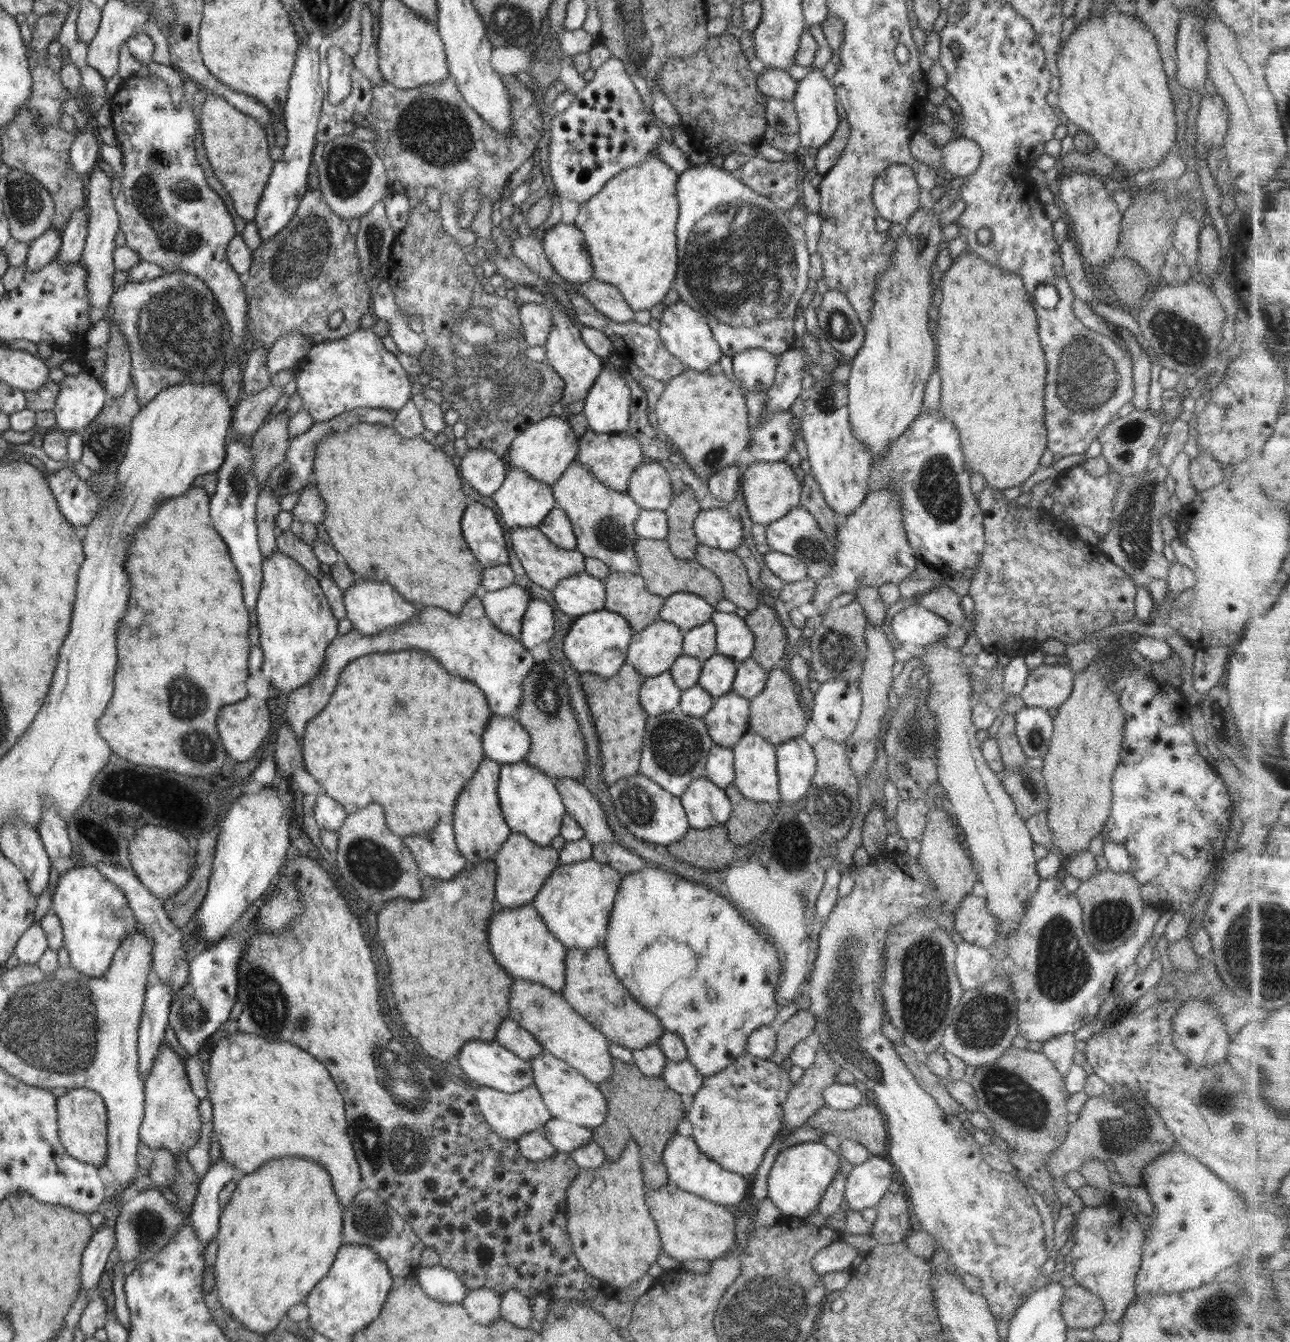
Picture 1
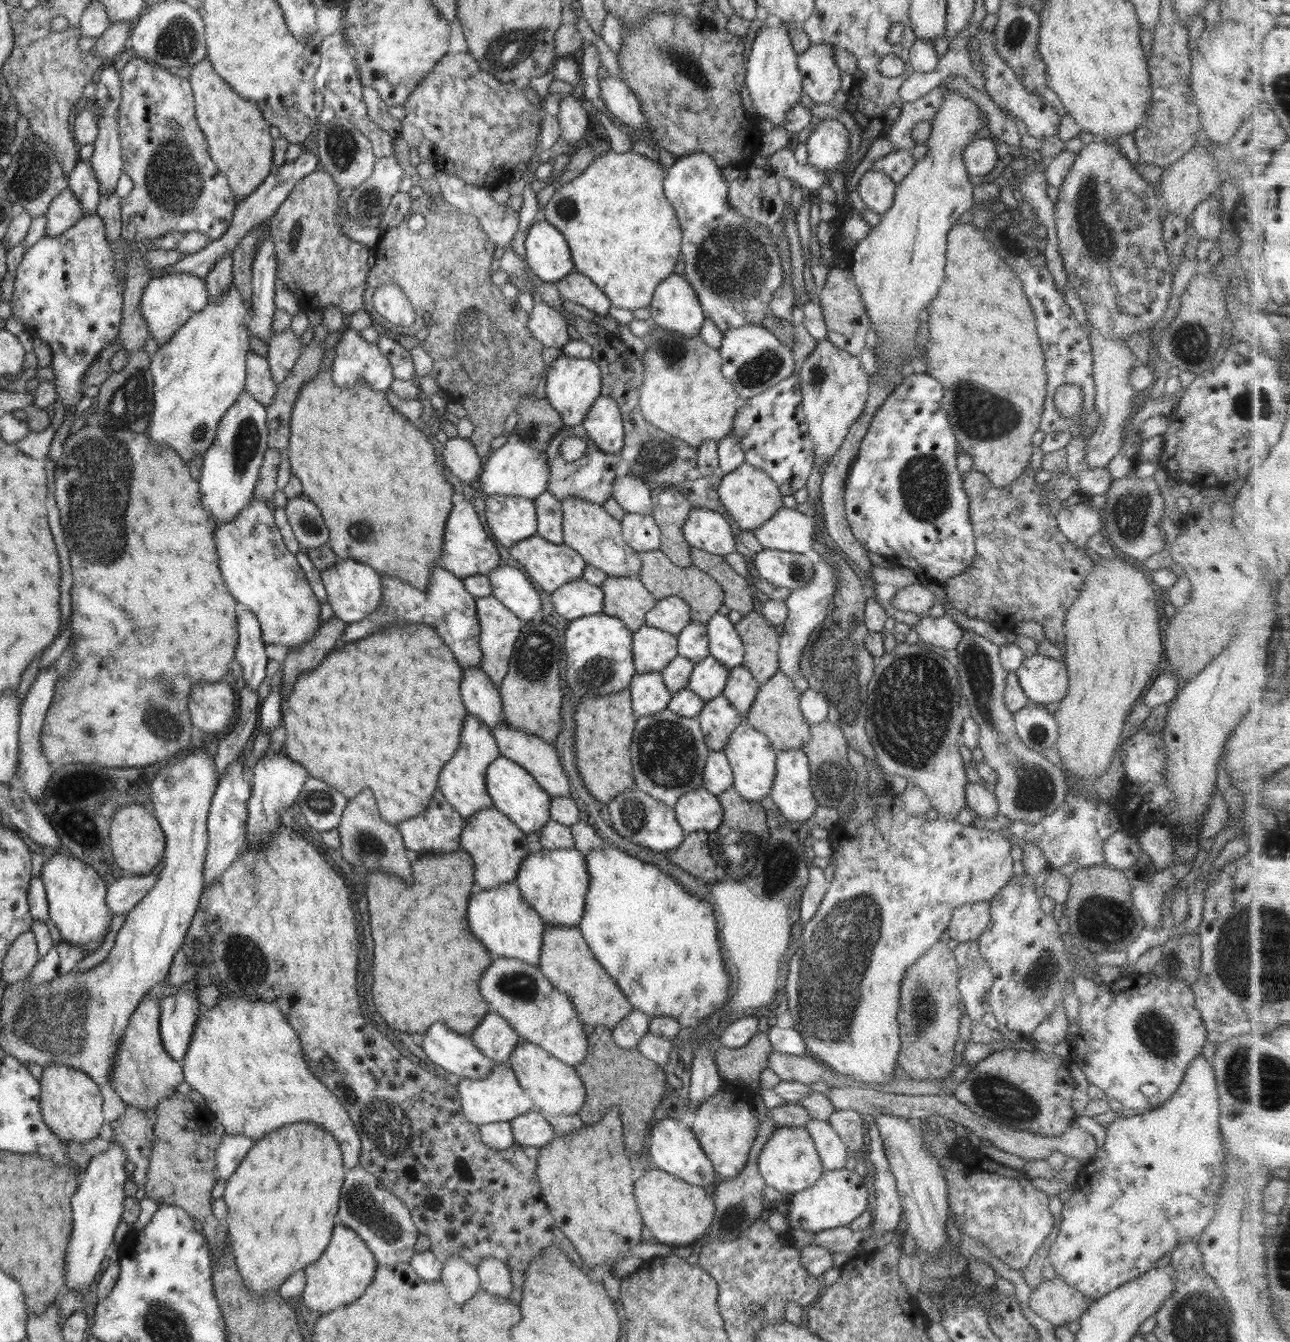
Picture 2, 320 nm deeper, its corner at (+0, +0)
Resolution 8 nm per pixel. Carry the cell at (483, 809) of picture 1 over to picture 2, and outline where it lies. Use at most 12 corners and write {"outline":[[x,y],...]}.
{"outline":[[468,714],[437,786],[464,820],[493,806],[488,765],[500,751]]}

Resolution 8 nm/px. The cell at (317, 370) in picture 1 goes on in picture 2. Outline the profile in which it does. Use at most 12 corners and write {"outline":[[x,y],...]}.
{"outline":[[359,331],[337,342],[333,381],[388,392],[391,362]]}

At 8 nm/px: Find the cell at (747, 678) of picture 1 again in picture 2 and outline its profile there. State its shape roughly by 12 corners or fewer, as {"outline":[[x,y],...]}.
{"outline":[[743,665],[729,669],[724,695],[746,718],[760,684]]}

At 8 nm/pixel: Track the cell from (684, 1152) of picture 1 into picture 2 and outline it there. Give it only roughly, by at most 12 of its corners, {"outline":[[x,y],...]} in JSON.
{"outline":[[675,1118],[651,1128],[656,1168],[711,1190],[712,1162]]}

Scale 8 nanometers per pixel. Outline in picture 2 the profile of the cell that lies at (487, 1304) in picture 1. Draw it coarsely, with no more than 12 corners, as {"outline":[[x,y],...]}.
{"outline":[[460,1257],[443,1263],[441,1282],[454,1304],[481,1289],[477,1268]]}

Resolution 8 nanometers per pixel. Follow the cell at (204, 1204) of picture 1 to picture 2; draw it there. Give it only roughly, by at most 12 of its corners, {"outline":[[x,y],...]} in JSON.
{"outline":[[224,1135],[216,1151],[217,1180],[228,1180],[255,1142]]}

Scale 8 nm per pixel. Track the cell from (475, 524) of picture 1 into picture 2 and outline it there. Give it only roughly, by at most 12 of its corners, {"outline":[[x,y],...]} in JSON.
{"outline":[[470,502],[454,504],[437,564],[461,578],[502,558]]}

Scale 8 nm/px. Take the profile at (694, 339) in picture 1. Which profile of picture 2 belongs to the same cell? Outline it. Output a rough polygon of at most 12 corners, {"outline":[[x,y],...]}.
{"outline":[[676,273],[657,284],[651,322],[686,338],[705,319],[696,291]]}

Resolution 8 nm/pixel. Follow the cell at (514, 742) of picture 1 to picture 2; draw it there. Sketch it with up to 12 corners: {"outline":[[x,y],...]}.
{"outline":[[467,668],[460,696],[490,730],[504,723],[499,688]]}

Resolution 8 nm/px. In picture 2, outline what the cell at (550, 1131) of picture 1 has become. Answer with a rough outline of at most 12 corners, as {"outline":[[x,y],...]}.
{"outline":[[538,1110],[510,1121],[516,1143],[540,1148],[554,1127]]}

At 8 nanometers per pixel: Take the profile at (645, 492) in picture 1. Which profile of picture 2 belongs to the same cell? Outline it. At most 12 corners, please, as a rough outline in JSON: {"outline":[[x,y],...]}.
{"outline":[[616,478],[611,496],[626,513],[650,515],[651,485]]}

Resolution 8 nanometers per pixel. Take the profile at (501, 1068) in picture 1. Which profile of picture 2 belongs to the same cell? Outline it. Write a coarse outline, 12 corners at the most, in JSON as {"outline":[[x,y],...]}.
{"outline":[[436,1022],[422,1050],[452,1075],[483,1079],[496,1066],[472,1042]]}

